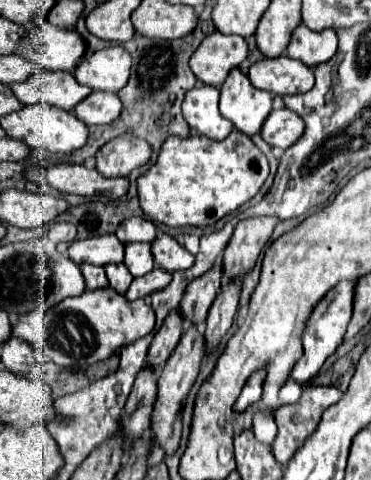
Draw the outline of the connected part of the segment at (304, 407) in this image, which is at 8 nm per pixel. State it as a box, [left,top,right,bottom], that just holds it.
[272,385,342,463]

